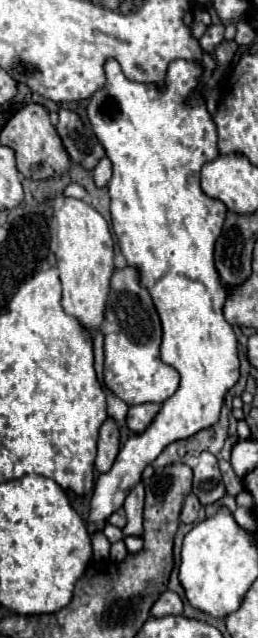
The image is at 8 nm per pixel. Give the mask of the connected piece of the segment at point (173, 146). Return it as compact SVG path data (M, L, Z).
M110 59L104 65L106 85L92 95L88 105L88 119L92 129L106 149L106 155L112 161L112 179L110 187L110 211L112 227L116 233L122 255L126 257L128 267L134 267L140 273L140 285L144 285L156 305L160 323L162 323L162 345L160 359L166 365L172 365L180 373L178 391L166 399L152 419L152 423L138 435L130 437L120 449L110 471L100 473L94 495L90 499L90 517L88 531L94 533L104 527L106 519L118 511L130 493L132 485L142 479L142 471L150 465L166 445L172 441L182 441L196 435L200 429L212 427L220 419L220 409L224 405L226 393L240 379L240 361L238 361L238 341L232 325L222 315L222 305L226 299L226 289L214 267L214 243L220 235L224 217L228 213L222 201L206 197L200 189L200 169L204 163L218 157L216 149L216 125L206 111L202 97L188 99L190 91L196 89L198 77L202 73L200 63L190 61L172 61L166 73L166 91L158 91L154 85L128 81L120 65Z

